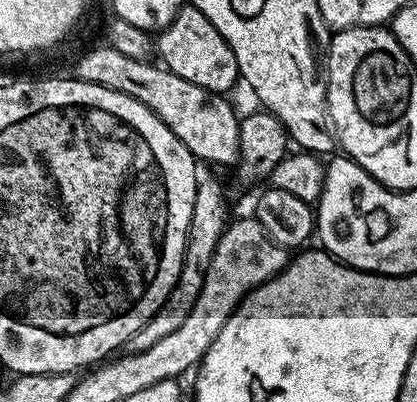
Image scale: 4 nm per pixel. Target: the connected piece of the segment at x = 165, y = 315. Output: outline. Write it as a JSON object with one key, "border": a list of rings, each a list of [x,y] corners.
{"border":[[[199,165],[195,168],[195,200],[193,201],[193,217],[189,221],[187,230],[187,244],[183,254],[181,273],[169,293],[169,297],[163,305],[129,337],[126,350],[130,353],[141,353],[151,346],[157,345],[173,329],[178,329],[189,317],[189,309],[197,302],[197,296],[201,293],[201,285],[205,285],[205,273],[209,273],[209,261],[213,261],[213,253],[217,253],[217,241],[221,241],[221,233],[227,228],[229,216],[227,216],[227,195],[223,192],[223,183],[214,175],[212,168],[207,165]]]}

